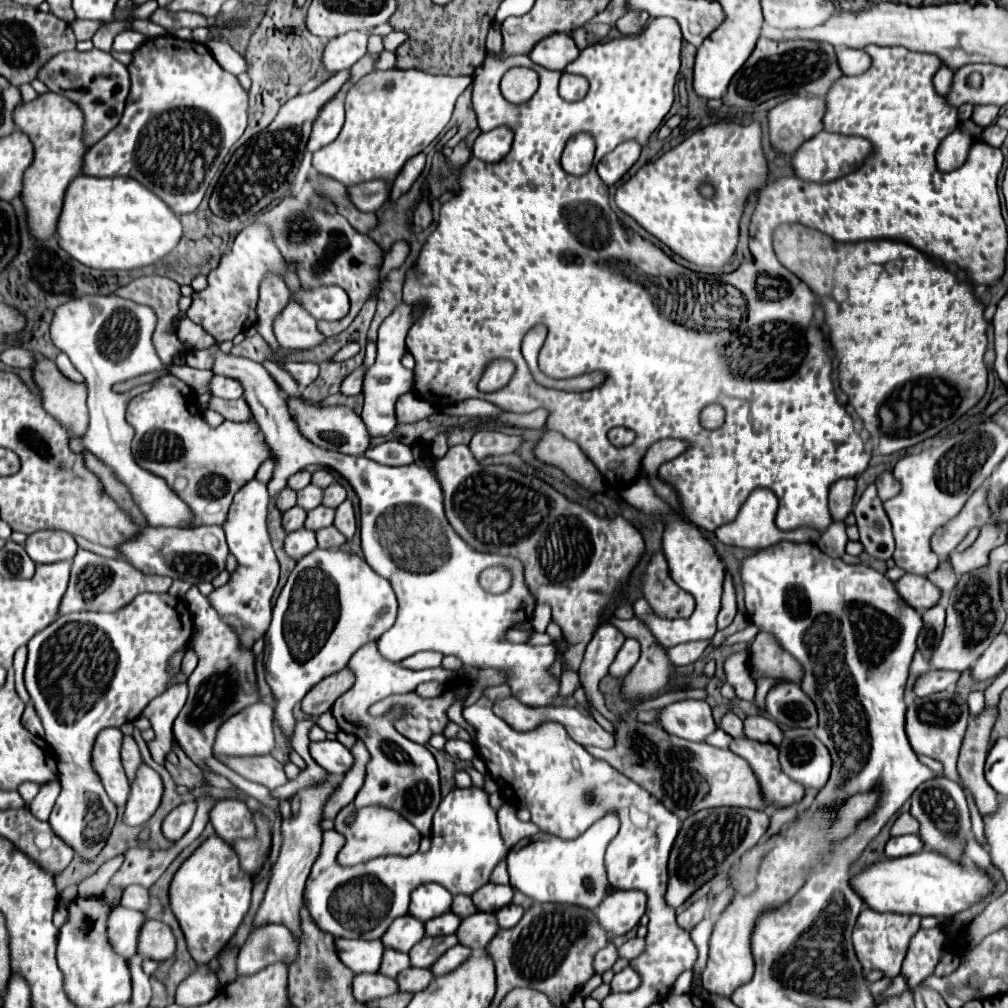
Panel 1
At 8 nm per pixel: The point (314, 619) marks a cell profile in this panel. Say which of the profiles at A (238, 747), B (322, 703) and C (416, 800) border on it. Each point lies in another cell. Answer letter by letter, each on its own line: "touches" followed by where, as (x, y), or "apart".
A: touches (272, 715)
B: touches (320, 681)
C: touches (358, 649)

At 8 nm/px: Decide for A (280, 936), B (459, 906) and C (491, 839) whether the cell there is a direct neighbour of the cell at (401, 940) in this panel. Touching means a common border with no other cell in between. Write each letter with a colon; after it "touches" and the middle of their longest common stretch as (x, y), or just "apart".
A: apart
B: apart
C: touches (391, 923)

